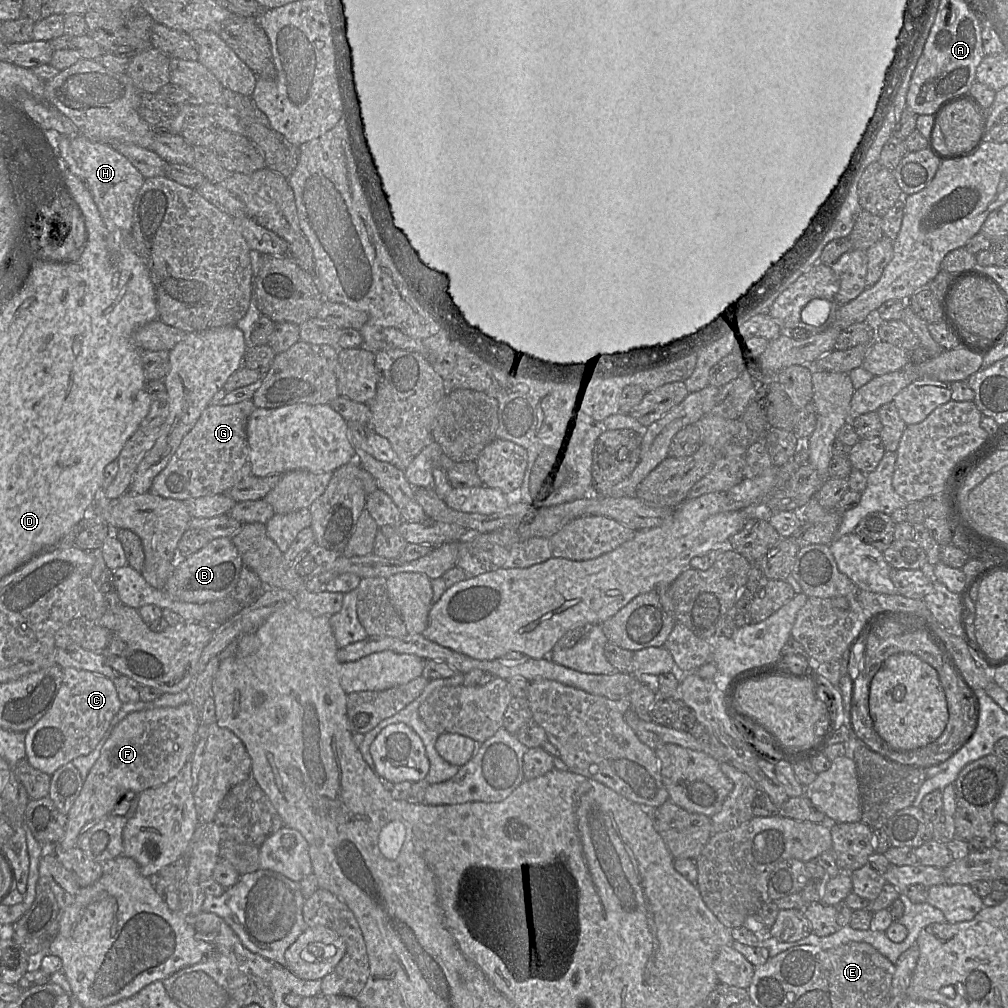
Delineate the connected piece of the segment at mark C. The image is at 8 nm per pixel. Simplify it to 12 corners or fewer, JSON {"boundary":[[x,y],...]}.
{"boundary":[[65,667],[26,758],[52,774],[89,754],[122,702],[113,680]]}

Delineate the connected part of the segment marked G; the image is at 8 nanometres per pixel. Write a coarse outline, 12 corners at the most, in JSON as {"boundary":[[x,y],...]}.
{"boundary":[[252,399],[209,405],[149,492],[183,501],[249,476]]}

